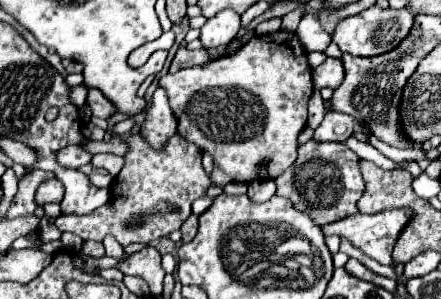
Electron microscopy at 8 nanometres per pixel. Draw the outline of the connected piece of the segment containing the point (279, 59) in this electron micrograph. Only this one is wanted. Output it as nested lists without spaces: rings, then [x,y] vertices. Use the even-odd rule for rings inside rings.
[[[278,30],[274,34],[254,36],[234,54],[222,56],[206,66],[184,68],[176,74],[168,72],[158,80],[158,86],[168,94],[170,108],[178,120],[178,134],[210,154],[214,164],[234,182],[260,180],[262,168],[266,170],[264,178],[274,180],[294,162],[296,138],[306,126],[306,104],[312,96],[306,50],[294,34]]]

